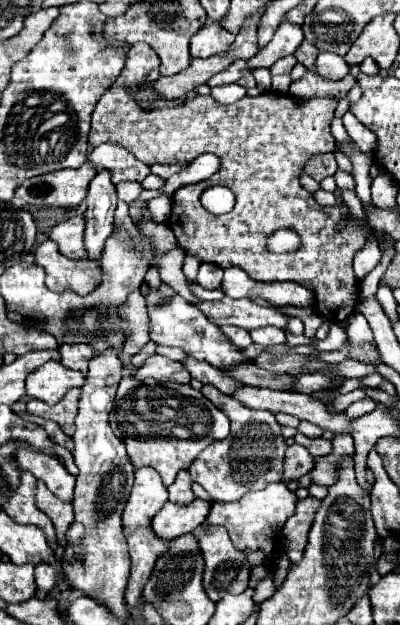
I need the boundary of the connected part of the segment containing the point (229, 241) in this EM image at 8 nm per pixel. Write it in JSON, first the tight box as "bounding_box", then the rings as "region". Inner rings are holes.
{"bounding_box":[88,84,384,324],"region":[[[116,84],[104,92],[104,96],[98,100],[98,104],[92,112],[92,130],[90,130],[88,142],[90,142],[90,146],[100,146],[100,144],[124,146],[128,152],[132,152],[138,160],[142,160],[146,164],[174,162],[174,160],[192,162],[196,156],[200,156],[204,152],[214,152],[216,156],[220,156],[222,166],[210,180],[204,180],[204,182],[198,182],[192,186],[184,186],[178,192],[174,192],[174,196],[172,196],[174,198],[172,216],[166,224],[176,234],[178,246],[184,248],[188,254],[196,256],[200,262],[212,262],[222,268],[238,266],[252,280],[298,282],[314,292],[316,310],[320,316],[324,316],[332,324],[342,324],[356,312],[356,300],[358,300],[358,280],[352,272],[352,258],[356,256],[356,252],[360,252],[364,248],[366,240],[376,238],[378,242],[382,242],[384,236],[380,232],[374,232],[370,226],[360,224],[350,214],[348,206],[344,206],[344,208],[340,204],[326,206],[326,208],[318,206],[316,200],[312,198],[312,194],[308,190],[304,190],[302,184],[298,182],[302,166],[306,164],[308,158],[336,150],[334,138],[330,134],[330,122],[334,119],[336,105],[337,101],[334,98],[296,100],[292,96],[282,96],[278,92],[266,92],[256,98],[244,96],[238,102],[224,106],[224,104],[218,104],[212,96],[196,94],[192,100],[188,98],[178,106],[146,112],[136,104],[136,100],[132,96],[132,86]],[[216,184],[228,186],[236,196],[234,210],[228,214],[222,214],[222,216],[208,214],[208,210],[204,210],[204,206],[200,204],[200,194],[206,188],[216,186]],[[278,228],[292,228],[300,234],[302,246],[298,252],[270,254],[266,250],[268,234]]]}

